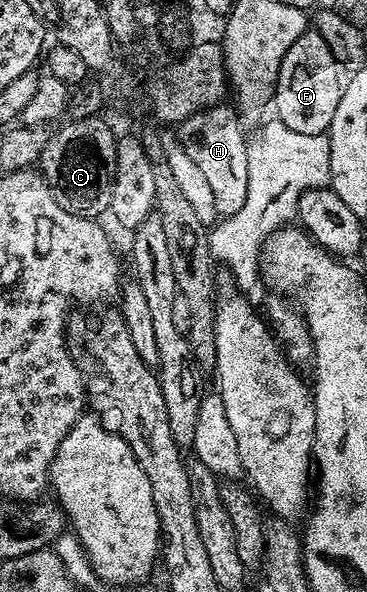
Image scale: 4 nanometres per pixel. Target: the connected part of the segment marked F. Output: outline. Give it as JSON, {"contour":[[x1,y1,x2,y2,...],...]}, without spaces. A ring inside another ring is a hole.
{"contour":[[309,29,289,45,289,53,285,53,281,61,279,80,275,83,274,114,289,125,289,129,297,129,297,133,324,134,330,128,333,113,337,113,341,101,344,80,339,79,339,74,341,68,333,53,329,53,329,45,321,41,314,29]]}

